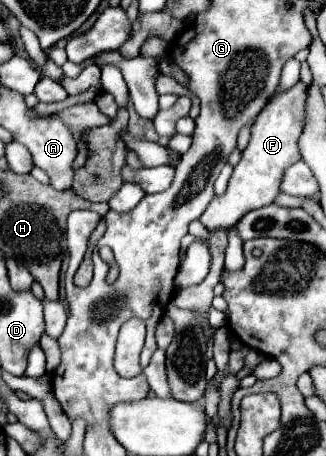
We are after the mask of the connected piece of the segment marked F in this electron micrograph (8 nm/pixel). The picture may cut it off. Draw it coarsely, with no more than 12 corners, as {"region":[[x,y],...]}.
{"region":[[305,90],[275,96],[257,116],[225,194],[199,222],[229,230],[279,194],[301,160]]}

